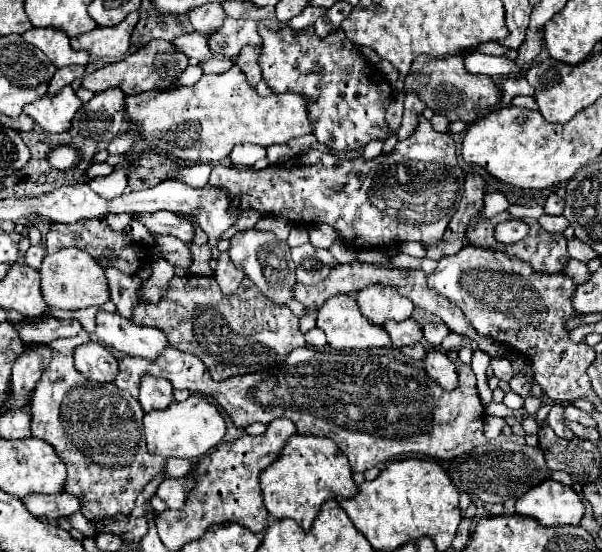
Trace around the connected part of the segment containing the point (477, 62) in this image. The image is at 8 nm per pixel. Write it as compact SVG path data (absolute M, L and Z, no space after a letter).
M471 53L465 57L465 67L469 73L481 73L489 77L503 77L503 75L519 75L521 67L507 59L507 57L493 57L485 53Z

